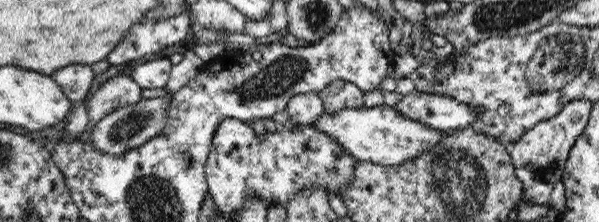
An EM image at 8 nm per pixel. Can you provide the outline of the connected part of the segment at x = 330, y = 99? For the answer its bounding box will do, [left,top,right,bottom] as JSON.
[318,79,364,113]

